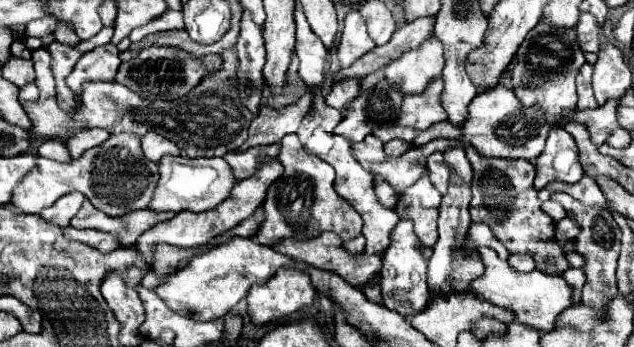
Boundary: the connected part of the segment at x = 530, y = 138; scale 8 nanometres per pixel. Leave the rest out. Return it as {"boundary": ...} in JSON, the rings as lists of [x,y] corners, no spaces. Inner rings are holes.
{"boundary":[[[498,84],[490,90],[478,92],[478,96],[470,102],[468,106],[468,120],[462,122],[460,126],[444,120],[438,122],[436,126],[430,126],[428,130],[412,130],[406,126],[380,126],[380,130],[374,130],[372,134],[376,138],[380,138],[382,142],[390,142],[394,138],[400,138],[412,146],[422,146],[428,144],[430,140],[436,138],[450,138],[450,140],[464,140],[468,144],[472,144],[480,156],[500,156],[500,158],[524,158],[524,160],[536,160],[542,150],[544,150],[544,142],[542,136],[546,134],[548,128],[552,128],[554,124],[550,124],[546,120],[546,116],[540,112],[538,106],[522,106],[522,102],[516,98],[514,90]]]}

